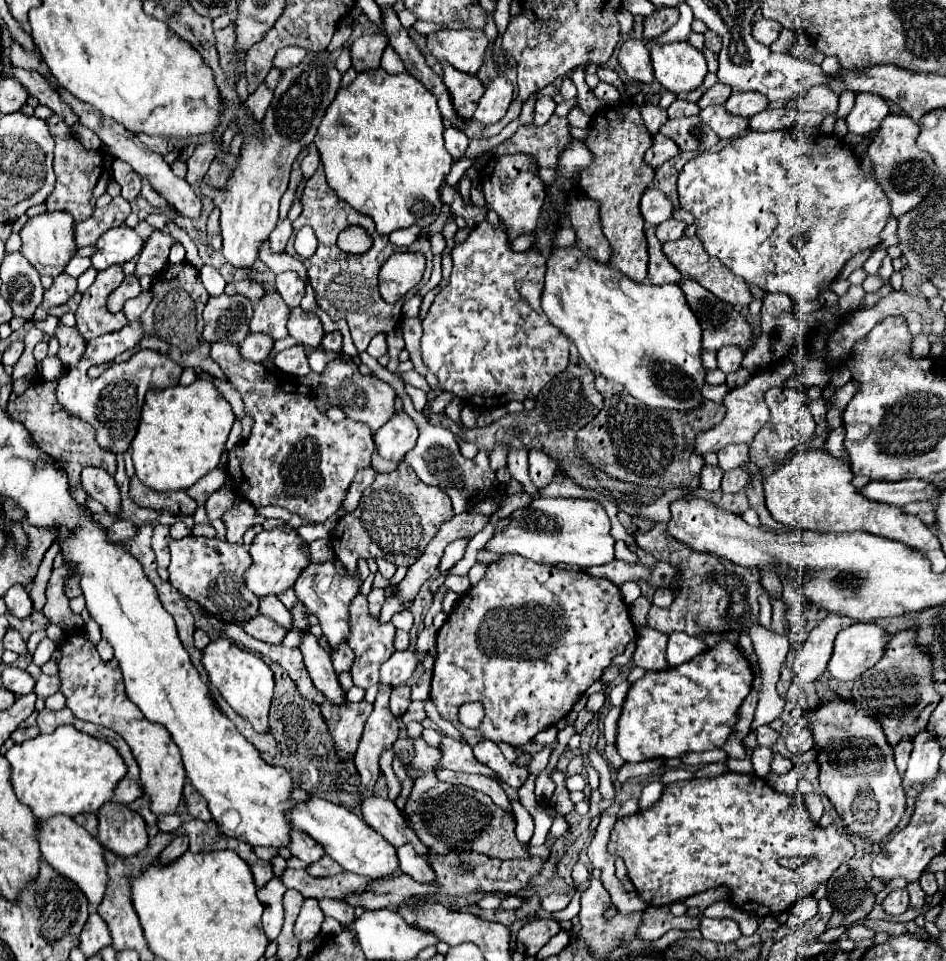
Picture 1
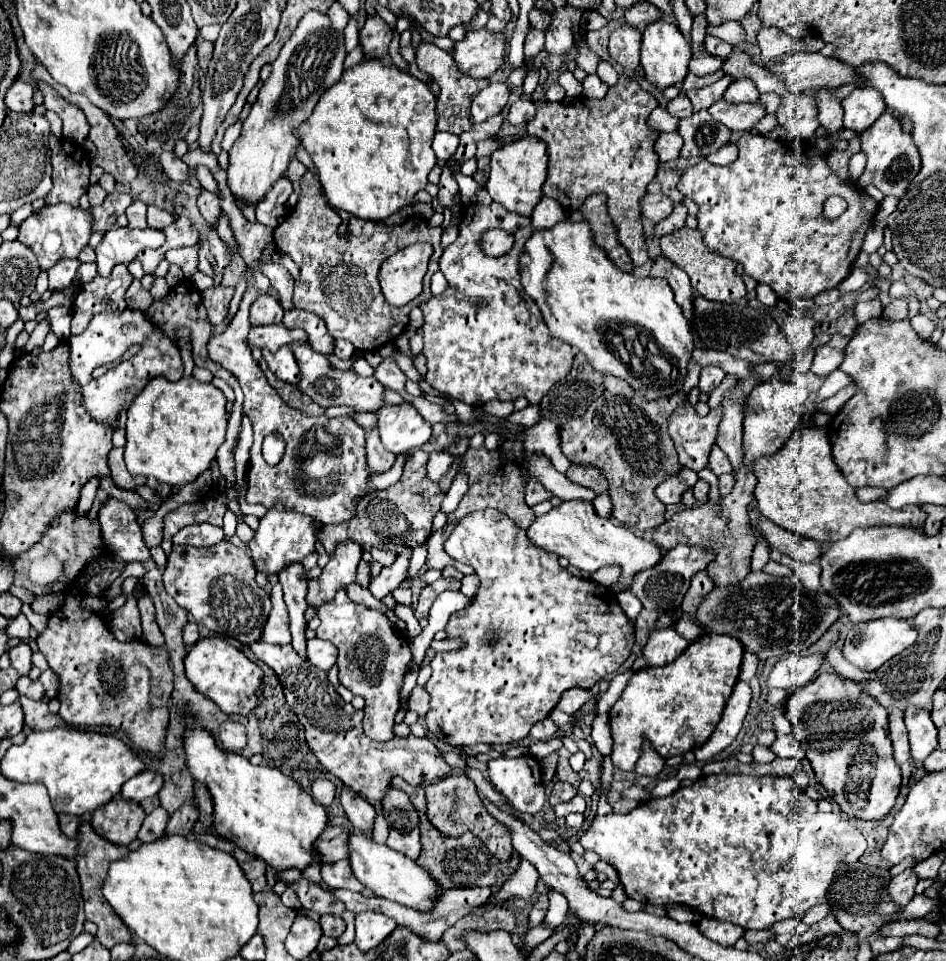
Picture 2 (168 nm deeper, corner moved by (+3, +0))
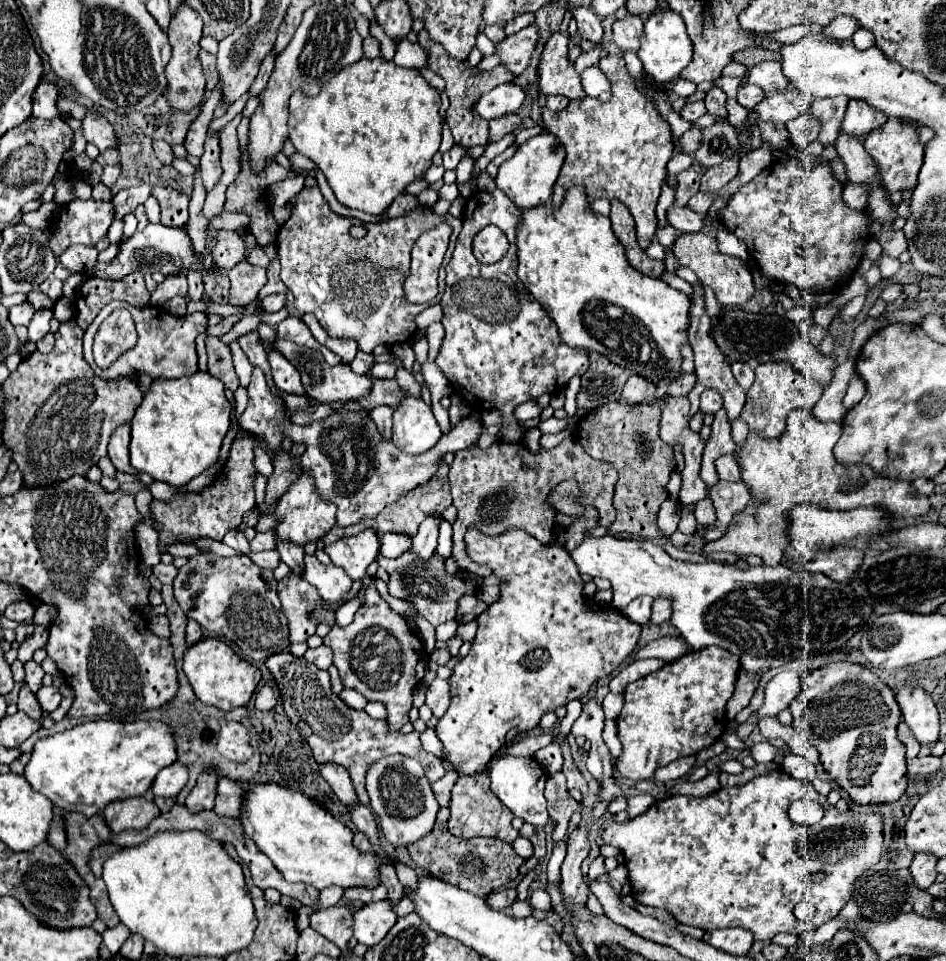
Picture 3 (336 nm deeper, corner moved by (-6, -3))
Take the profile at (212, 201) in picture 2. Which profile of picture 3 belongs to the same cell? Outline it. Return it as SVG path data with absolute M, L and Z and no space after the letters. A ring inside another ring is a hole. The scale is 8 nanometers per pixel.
M208 136L204 144L204 154L200 158L200 176L202 176L202 184L206 192L218 184L220 174L222 174L222 166L220 166L218 136Z

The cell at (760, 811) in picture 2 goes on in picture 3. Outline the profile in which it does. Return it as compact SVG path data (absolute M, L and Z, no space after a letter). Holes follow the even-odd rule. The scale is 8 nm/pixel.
M776 770L742 786L720 788L704 798L670 796L658 800L636 818L626 818L624 822L610 820L602 832L602 840L624 854L634 900L668 910L680 924L698 926L706 932L742 926L754 934L754 940L770 940L778 932L802 934L836 916L852 898L854 880L882 856L882 824L878 810L838 812L824 796L814 792L814 800L824 806L824 818L814 826L802 826L790 820L788 806L804 794L806 782L784 770ZM802 900L810 900L816 906L816 916L808 924L804 922L804 930L796 930L798 918L794 908Z

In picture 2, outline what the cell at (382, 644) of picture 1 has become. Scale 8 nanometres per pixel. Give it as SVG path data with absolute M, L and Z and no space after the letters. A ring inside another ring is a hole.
M339 589L327 605L319 607L317 615L321 619L317 637L331 641L339 651L339 683L367 701L363 719L365 735L377 741L389 741L393 737L393 719L401 705L399 689L403 687L407 665L411 661L409 639L391 627L383 611L351 601L345 589Z

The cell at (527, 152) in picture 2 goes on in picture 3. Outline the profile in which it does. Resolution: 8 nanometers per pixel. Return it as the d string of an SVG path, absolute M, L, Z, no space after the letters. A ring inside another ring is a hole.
M538 134L530 140L526 140L518 150L516 154L506 160L500 170L498 170L498 176L496 176L496 186L518 206L518 208L536 208L540 204L546 204L552 196L552 188L556 184L556 178L560 174L560 168L562 168L562 162L564 162L564 148L560 146L560 142L556 140L556 136L552 134Z

